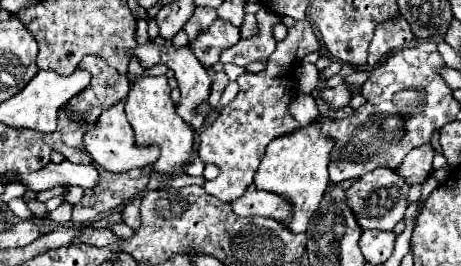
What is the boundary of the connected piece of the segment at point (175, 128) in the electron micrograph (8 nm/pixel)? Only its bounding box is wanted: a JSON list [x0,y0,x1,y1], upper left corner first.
[126,75,194,175]

